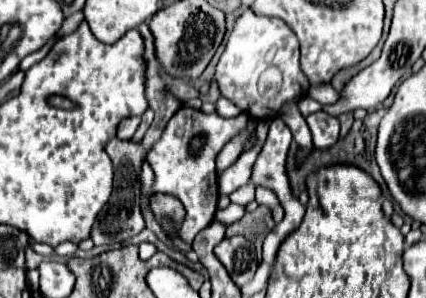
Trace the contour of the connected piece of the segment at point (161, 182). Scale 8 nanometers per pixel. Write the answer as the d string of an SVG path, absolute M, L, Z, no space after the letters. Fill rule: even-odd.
M178 110L178 118L170 118L170 122L162 132L162 138L158 140L158 146L152 146L146 155L146 161L154 172L154 184L150 196L158 192L176 196L186 210L184 222L180 226L174 226L168 218L162 220L162 226L168 236L178 236L182 242L192 244L194 236L214 220L216 202L218 202L214 160L222 150L222 146L230 138L234 138L240 130L246 128L246 120L248 120L246 114L240 114L236 118L222 118L218 114L204 114L200 110ZM194 136L204 136L206 144L198 152L188 152L188 144Z

